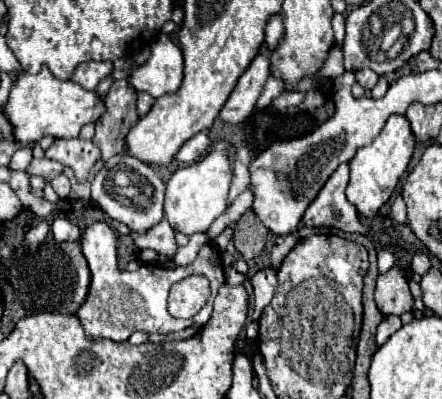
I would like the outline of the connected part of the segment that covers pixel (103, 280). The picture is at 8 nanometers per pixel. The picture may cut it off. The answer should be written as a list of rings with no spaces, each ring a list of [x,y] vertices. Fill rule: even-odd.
[[[95,222],[83,230],[83,236],[79,240],[81,252],[89,264],[91,270],[91,284],[89,284],[89,294],[85,302],[81,304],[77,316],[85,326],[85,334],[89,338],[111,338],[115,342],[125,342],[135,330],[143,332],[179,332],[191,324],[203,326],[213,310],[213,300],[221,284],[225,284],[225,272],[223,264],[219,258],[219,252],[213,244],[205,244],[195,262],[187,266],[177,266],[177,268],[163,268],[157,264],[145,264],[139,266],[135,272],[119,272],[117,270],[117,250],[115,250],[115,232],[109,224],[105,222]],[[193,272],[201,272],[209,278],[211,282],[211,298],[207,300],[207,306],[201,308],[199,314],[195,314],[189,320],[179,320],[173,318],[167,312],[167,294],[171,284],[177,280],[183,280],[185,276],[191,276]]]

